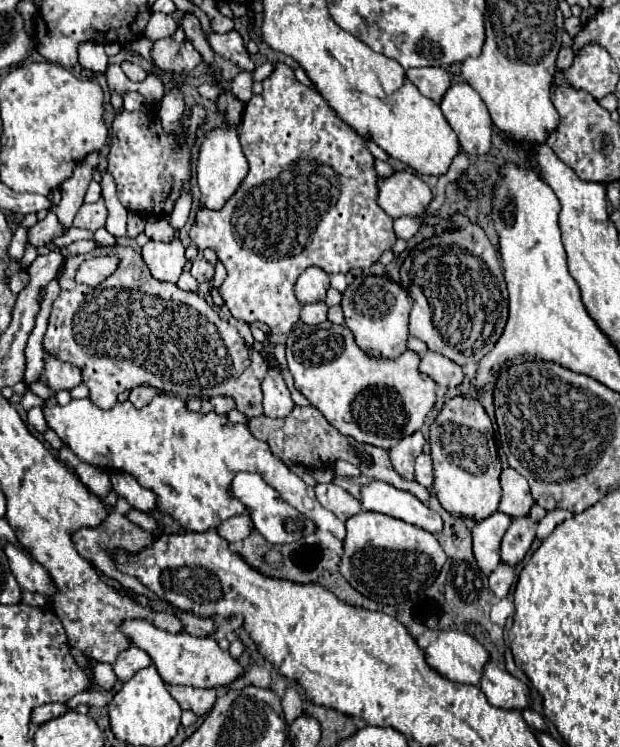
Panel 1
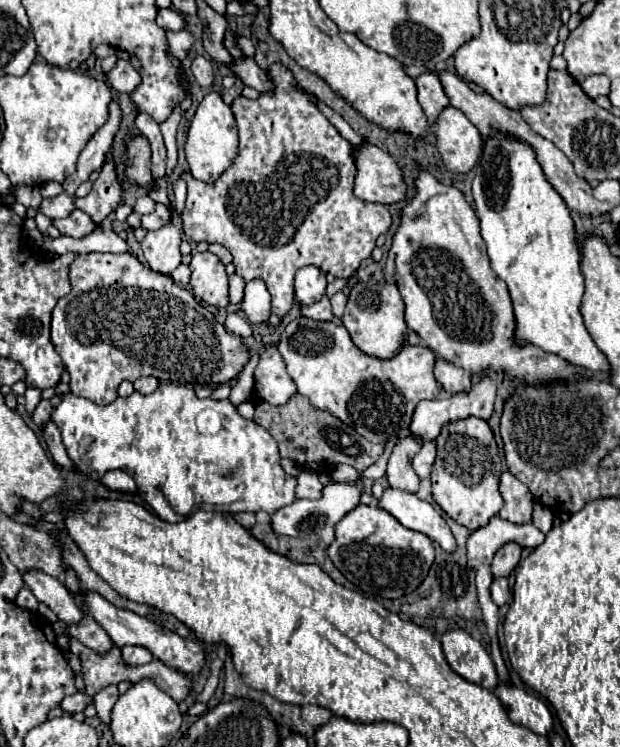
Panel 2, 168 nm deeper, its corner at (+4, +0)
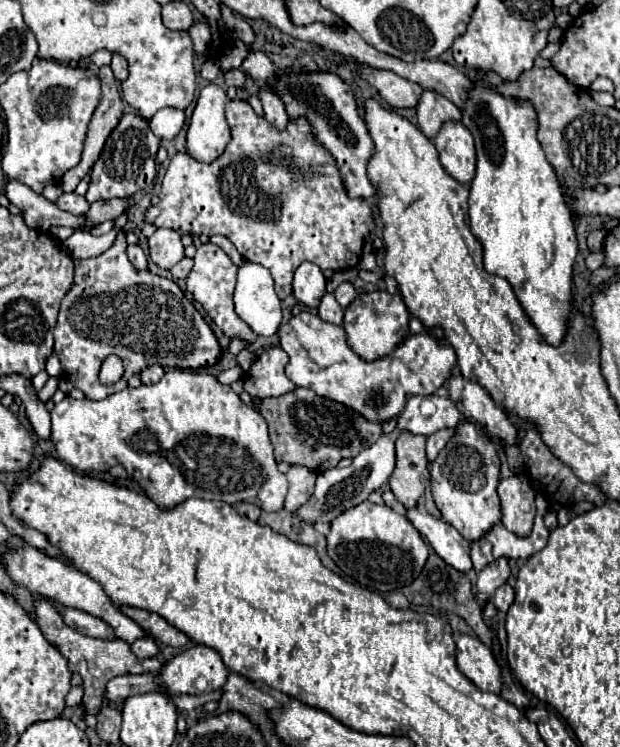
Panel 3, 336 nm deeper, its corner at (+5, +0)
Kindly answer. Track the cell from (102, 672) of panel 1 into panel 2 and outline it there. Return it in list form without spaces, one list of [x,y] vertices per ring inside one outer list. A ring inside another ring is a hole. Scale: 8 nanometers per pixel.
[[[114,684],[102,688],[98,694],[94,694],[94,706],[98,710],[98,718],[104,720],[106,724],[110,722],[110,712],[112,712],[112,706],[116,704],[118,700],[118,690]]]

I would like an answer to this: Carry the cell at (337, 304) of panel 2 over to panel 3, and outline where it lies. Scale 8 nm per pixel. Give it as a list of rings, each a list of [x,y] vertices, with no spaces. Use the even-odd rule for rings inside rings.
[[[341,282],[339,288],[335,290],[335,298],[343,308],[347,308],[355,300],[355,296],[357,296],[357,292],[355,292],[353,282]]]

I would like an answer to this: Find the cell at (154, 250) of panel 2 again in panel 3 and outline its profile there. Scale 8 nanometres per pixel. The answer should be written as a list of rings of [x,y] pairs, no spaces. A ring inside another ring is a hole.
[[[159,228],[153,236],[149,236],[149,256],[159,268],[169,270],[185,256],[181,236],[175,230]]]

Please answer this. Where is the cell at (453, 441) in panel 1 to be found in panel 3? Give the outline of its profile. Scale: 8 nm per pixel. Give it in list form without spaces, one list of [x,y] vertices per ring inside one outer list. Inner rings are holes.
[[[461,422],[457,426],[455,438],[439,452],[431,466],[431,494],[441,518],[457,528],[467,540],[479,540],[501,520],[497,496],[499,466],[501,462],[495,444],[471,422]]]

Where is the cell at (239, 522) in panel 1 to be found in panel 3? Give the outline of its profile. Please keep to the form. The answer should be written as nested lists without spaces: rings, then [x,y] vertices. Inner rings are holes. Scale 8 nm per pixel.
[[[235,504],[235,510],[239,512],[239,514],[243,514],[243,516],[247,516],[247,518],[251,518],[251,520],[259,520],[259,514],[261,514],[261,510],[259,510],[259,506],[255,506],[255,504]]]

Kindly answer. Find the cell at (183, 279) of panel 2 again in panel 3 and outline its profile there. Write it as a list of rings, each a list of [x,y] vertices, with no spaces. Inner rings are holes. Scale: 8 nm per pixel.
[[[183,258],[181,262],[177,262],[177,264],[171,268],[173,280],[175,280],[175,282],[183,282],[183,280],[187,278],[187,274],[191,272],[191,266],[193,266],[193,260],[191,260],[191,258]]]

